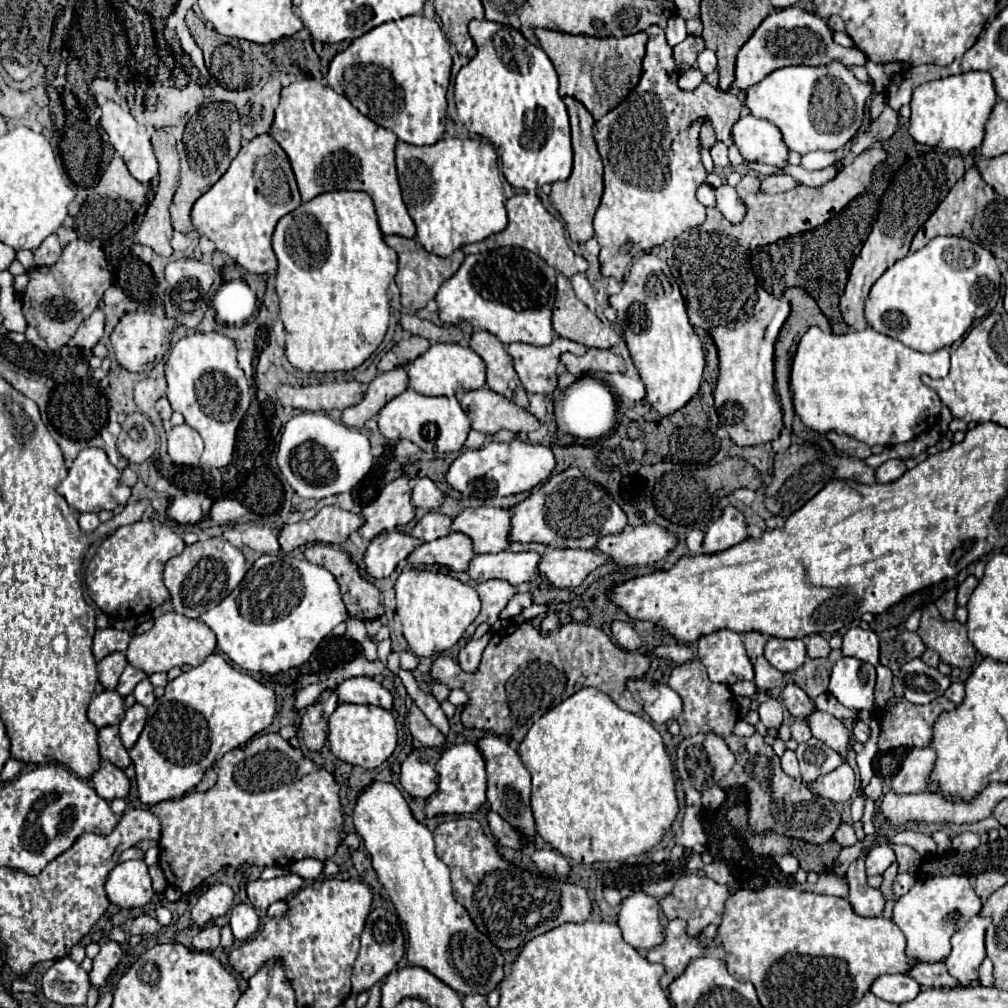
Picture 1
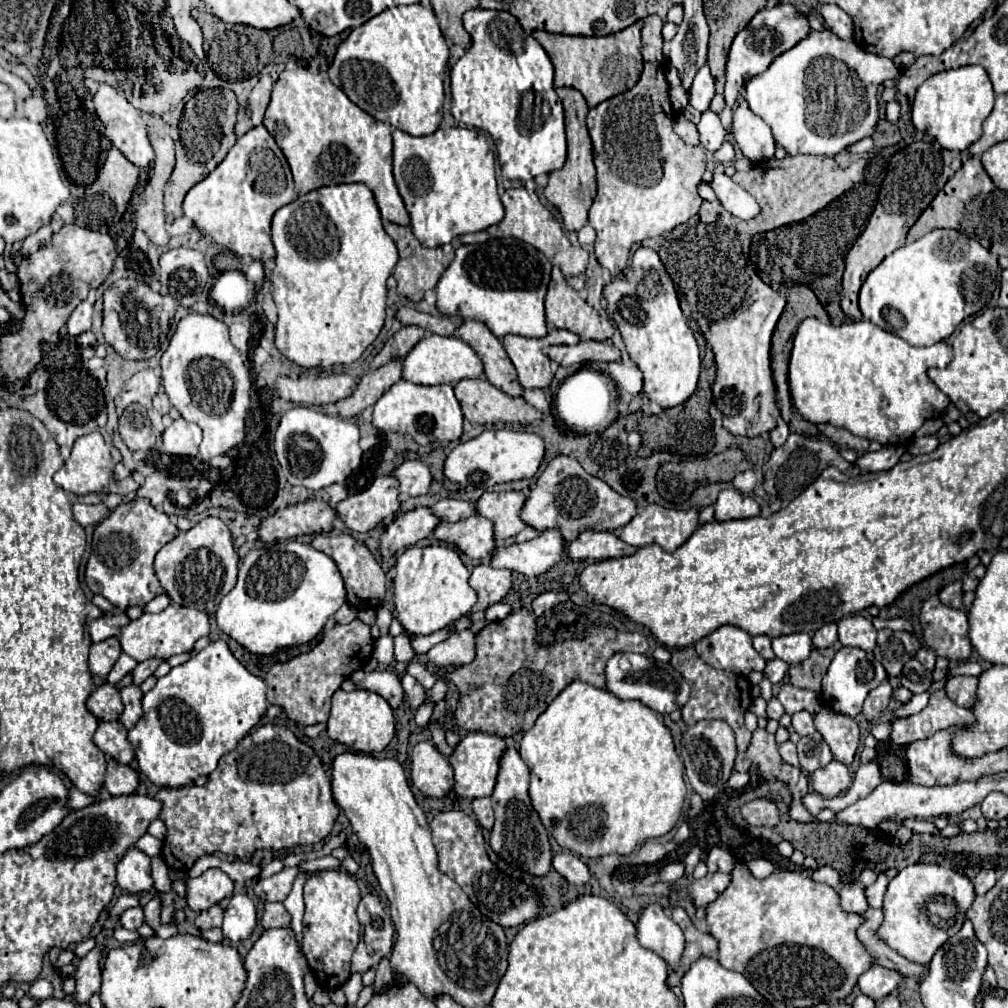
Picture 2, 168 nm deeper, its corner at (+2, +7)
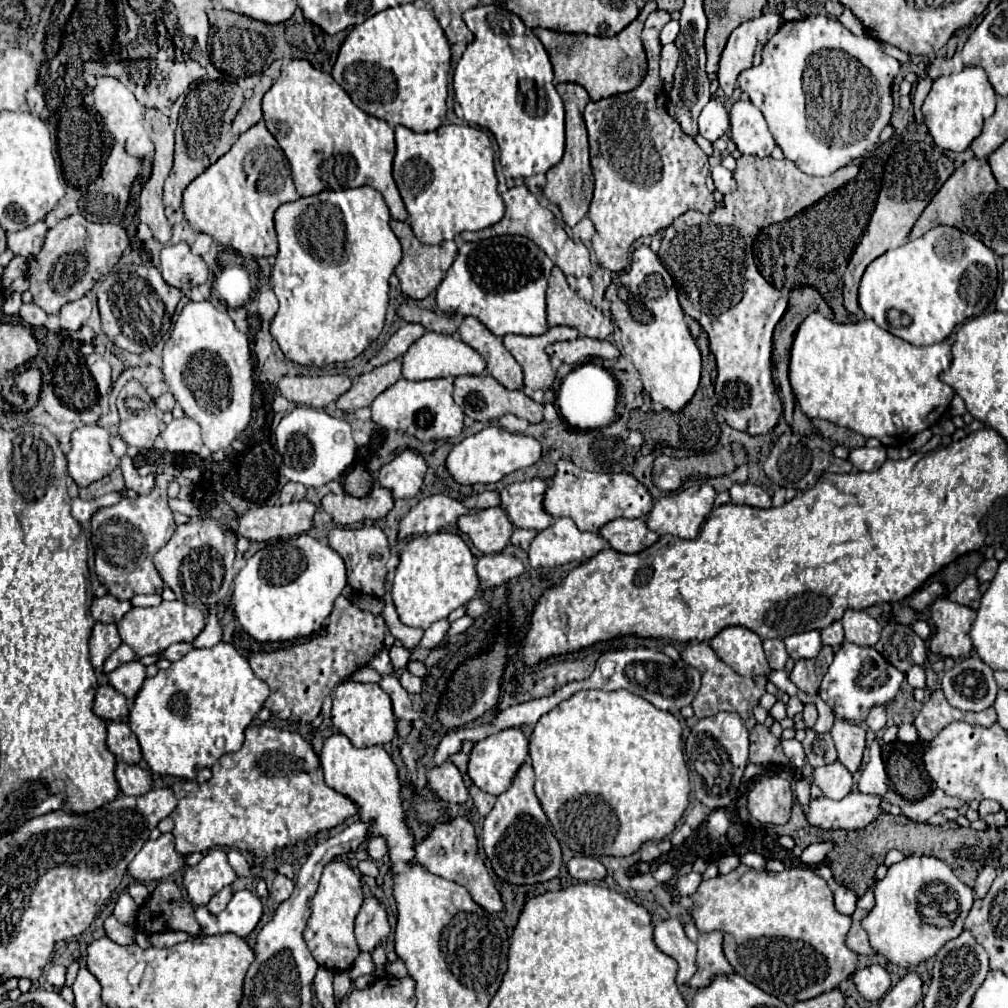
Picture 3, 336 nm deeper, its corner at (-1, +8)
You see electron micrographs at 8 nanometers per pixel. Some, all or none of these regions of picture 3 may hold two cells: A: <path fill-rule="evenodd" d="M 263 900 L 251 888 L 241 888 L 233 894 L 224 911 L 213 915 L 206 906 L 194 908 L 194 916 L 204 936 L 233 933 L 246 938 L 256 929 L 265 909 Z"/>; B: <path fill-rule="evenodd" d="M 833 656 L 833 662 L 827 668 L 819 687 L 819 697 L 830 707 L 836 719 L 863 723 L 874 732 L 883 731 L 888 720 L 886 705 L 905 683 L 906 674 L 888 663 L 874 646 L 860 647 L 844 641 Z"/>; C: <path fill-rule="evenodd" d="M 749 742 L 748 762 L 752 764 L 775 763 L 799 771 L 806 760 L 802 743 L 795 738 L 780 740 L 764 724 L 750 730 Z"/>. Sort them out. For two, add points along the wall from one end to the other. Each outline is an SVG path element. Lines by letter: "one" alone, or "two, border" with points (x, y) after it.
A: one
B: two, border (885, 706), (875, 704), (867, 712), (863, 722)
C: two, border (781, 740), (782, 752), (793, 768)

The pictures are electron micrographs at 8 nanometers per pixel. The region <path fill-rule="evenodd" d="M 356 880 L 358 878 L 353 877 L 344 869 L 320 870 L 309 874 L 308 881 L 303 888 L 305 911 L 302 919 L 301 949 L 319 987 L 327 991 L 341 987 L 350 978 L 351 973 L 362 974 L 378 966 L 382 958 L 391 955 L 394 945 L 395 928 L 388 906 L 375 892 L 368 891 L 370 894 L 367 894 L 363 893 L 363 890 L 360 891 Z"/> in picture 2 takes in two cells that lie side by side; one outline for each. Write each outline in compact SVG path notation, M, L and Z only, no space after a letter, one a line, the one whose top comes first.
M344 869L320 870L309 874L303 888L305 911L302 919L301 949L319 987L327 991L341 987L350 978L351 956L361 941L357 907L363 890L360 891L356 880L358 878Z
M375 892L362 893L357 917L361 924L361 941L351 956L351 973L367 972L378 966L380 960L391 955L395 928L388 906Z

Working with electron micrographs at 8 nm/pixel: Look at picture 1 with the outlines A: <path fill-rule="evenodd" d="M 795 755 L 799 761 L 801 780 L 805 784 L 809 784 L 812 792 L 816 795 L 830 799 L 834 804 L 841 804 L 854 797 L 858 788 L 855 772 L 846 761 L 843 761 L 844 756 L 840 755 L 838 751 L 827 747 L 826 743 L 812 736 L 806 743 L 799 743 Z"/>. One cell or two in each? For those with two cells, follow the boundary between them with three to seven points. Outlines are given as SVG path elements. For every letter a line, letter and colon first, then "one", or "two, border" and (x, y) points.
A: two, border (843, 762), (832, 770), (818, 776), (809, 784)

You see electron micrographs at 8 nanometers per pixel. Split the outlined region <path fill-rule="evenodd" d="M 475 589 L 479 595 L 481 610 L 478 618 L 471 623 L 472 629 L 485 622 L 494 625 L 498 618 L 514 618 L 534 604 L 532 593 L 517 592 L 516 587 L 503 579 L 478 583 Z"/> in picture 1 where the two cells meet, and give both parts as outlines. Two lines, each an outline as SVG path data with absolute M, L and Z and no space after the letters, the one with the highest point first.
M491 579L484 583L478 583L475 589L479 595L481 610L478 618L475 619L474 623L471 623L472 629L478 628L485 622L494 625L504 607L517 592L516 587L503 579Z
M516 592L508 602L508 605L500 613L499 618L514 618L520 615L524 609L529 609L533 604L534 599L532 593Z

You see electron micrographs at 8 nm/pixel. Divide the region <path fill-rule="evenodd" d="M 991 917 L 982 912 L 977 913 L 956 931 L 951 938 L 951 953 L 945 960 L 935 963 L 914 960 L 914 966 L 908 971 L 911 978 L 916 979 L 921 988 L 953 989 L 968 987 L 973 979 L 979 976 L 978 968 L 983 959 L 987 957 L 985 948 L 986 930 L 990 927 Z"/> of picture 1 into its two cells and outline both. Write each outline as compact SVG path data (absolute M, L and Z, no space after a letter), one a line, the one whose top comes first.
M979 912L951 938L951 953L945 957L946 968L950 975L958 978L960 987L968 987L979 977L978 968L987 957L985 937L990 924L991 917Z
M914 960L914 966L907 973L916 979L921 988L953 989L959 988L958 978L950 975L945 960L935 963Z

